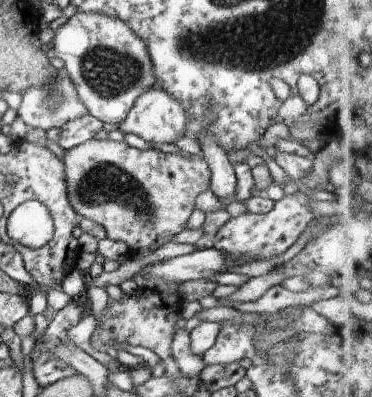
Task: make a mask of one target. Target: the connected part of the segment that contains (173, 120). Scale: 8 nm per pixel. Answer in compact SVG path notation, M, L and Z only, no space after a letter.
M155 85L140 93L128 116L118 126L124 134L130 132L142 137L146 142L173 143L176 139L186 136L187 116L175 97Z

